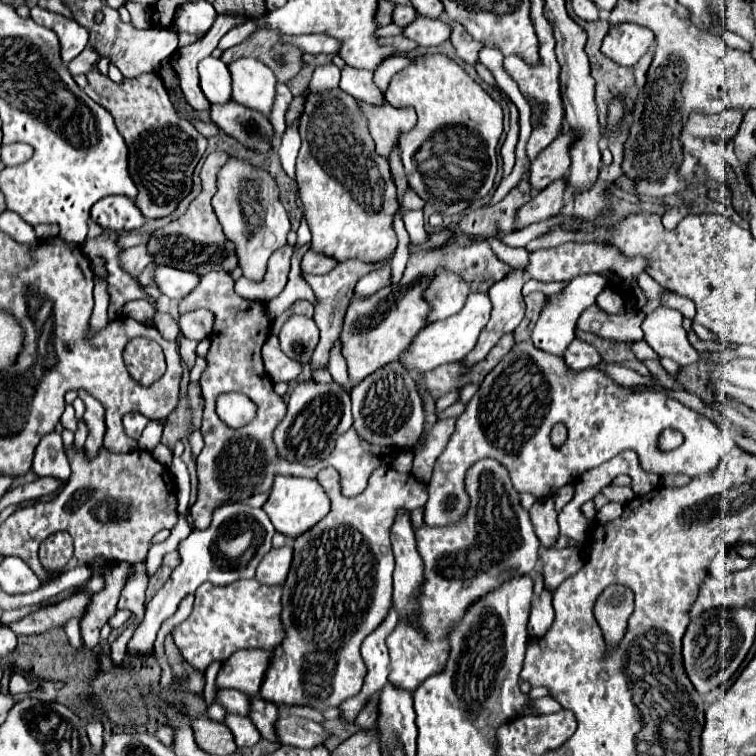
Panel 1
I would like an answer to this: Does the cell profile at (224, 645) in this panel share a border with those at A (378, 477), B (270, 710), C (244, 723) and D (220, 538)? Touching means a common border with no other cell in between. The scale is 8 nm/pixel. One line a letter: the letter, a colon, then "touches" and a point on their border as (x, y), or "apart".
A: touches (280, 618)
B: apart
C: apart
D: touches (222, 585)

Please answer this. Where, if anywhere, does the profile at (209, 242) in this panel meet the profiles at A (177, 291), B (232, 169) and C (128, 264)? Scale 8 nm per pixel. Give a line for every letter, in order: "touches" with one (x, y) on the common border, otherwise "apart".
A: touches (179, 269)
B: touches (217, 217)
C: touches (147, 255)

